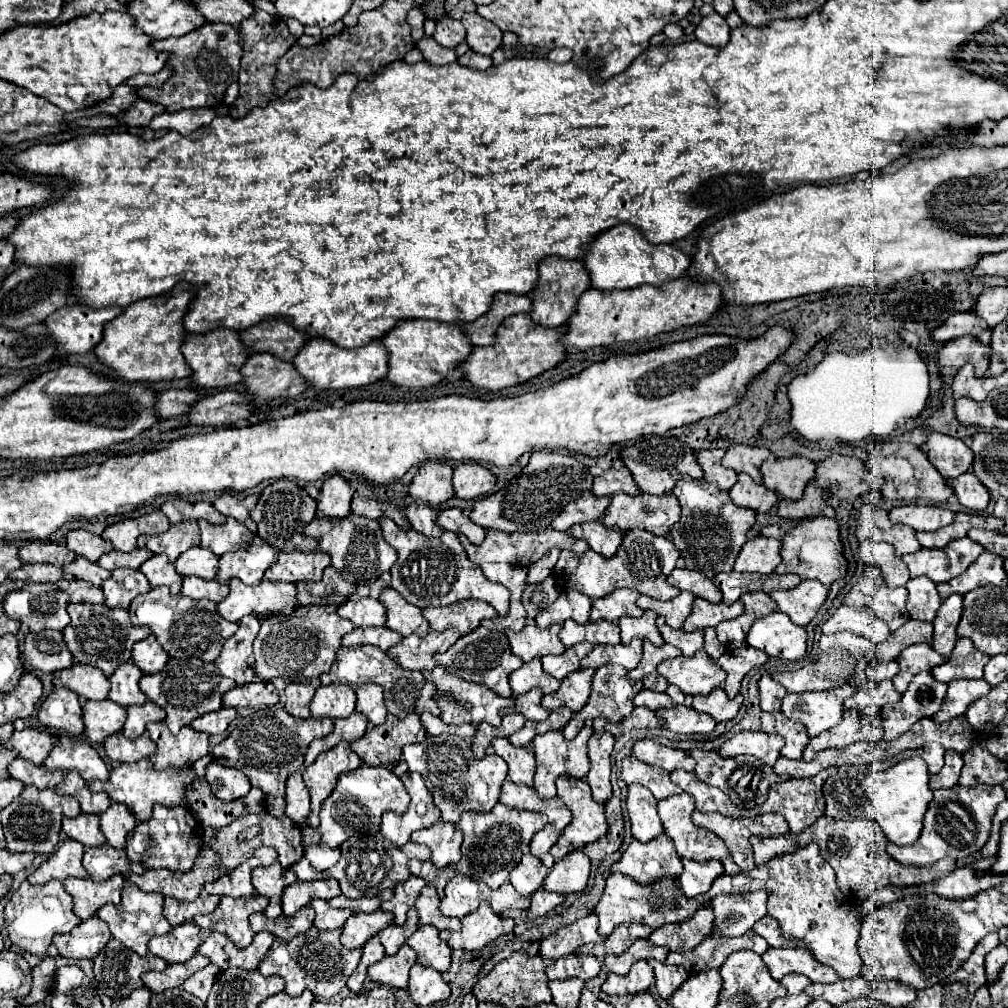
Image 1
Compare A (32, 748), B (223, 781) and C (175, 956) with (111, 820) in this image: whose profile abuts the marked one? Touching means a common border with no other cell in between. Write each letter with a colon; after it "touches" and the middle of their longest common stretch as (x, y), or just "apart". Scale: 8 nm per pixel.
A: apart
B: apart
C: apart

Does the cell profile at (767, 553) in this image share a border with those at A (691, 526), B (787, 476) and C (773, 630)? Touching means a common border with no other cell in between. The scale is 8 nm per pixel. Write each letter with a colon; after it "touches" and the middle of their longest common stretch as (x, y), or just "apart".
A: touches (737, 555)
B: apart
C: apart

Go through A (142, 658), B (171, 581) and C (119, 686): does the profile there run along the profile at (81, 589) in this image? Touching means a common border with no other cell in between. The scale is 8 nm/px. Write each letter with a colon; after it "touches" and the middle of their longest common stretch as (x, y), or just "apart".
A: apart
B: apart
C: apart

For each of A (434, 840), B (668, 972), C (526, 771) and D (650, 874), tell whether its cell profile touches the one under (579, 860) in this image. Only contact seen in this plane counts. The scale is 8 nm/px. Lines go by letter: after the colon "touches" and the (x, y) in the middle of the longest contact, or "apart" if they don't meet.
A: apart
B: apart
C: apart
D: apart

